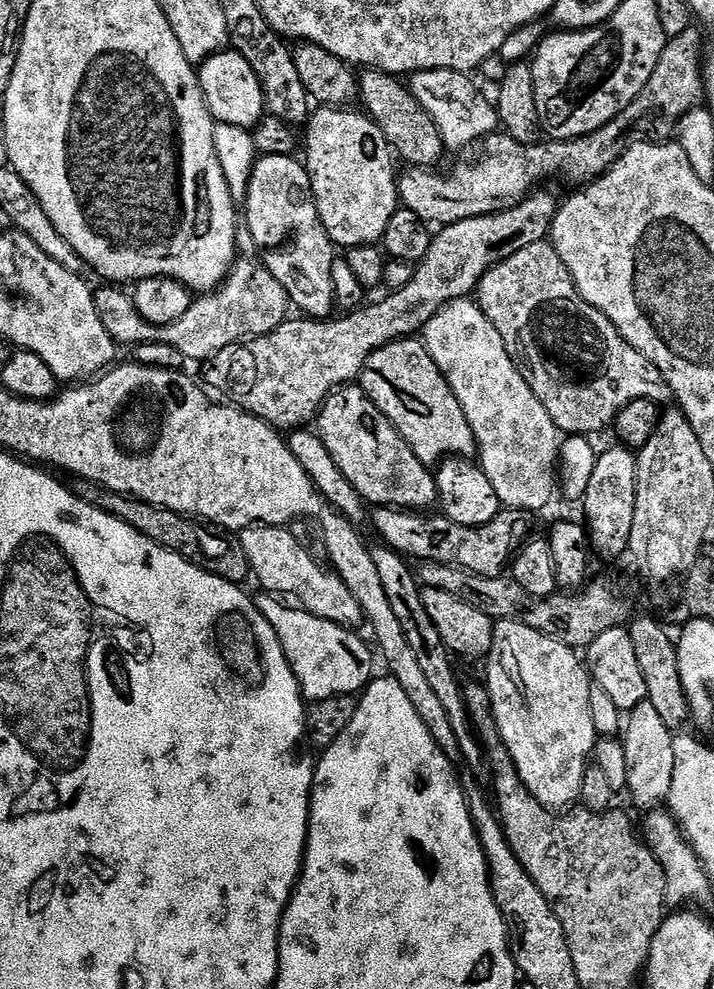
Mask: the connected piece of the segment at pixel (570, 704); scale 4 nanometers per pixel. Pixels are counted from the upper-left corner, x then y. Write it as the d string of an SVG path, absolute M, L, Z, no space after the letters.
M502 620L496 624L492 651L486 657L486 665L488 664L486 687L492 699L492 716L496 719L496 730L500 734L500 740L506 746L512 761L515 762L518 774L522 778L524 785L530 790L530 794L534 794L534 798L538 798L538 802L542 802L542 806L553 810L571 809L581 799L583 776L586 774L590 761L593 759L598 741L594 718L590 718L590 694L594 687L594 681L589 669L586 667L585 661L581 657L579 660L576 656L579 656L577 649L568 648L562 642L558 642L530 626L519 624L517 620Z

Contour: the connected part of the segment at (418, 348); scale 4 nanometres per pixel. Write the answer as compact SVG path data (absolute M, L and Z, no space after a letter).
M419 339L394 340L386 346L382 346L366 362L358 384L372 399L374 406L378 406L378 410L382 410L382 414L386 414L386 418L395 426L398 434L402 434L402 438L408 443L410 450L414 450L418 462L436 466L449 456L472 458L477 455L474 430L470 428L466 414L462 410L458 398L454 398L454 390L450 390L442 370L438 370L434 358L430 358L427 348Z

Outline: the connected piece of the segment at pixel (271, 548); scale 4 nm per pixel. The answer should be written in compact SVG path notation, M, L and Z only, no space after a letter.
M257 524L239 529L238 535L240 545L246 550L251 575L254 580L256 576L263 591L291 598L307 612L313 612L318 618L326 618L330 622L342 625L343 628L355 629L356 623L365 619L358 598L350 594L346 582L342 582L342 578L337 576L335 571L329 570L302 546L298 546L298 538L294 538L294 534L287 527Z

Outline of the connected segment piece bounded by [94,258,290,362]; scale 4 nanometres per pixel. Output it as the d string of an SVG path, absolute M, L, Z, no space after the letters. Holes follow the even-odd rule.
M237 259L228 273L227 280L214 292L193 299L190 310L182 314L173 324L151 324L138 314L131 295L116 286L100 286L96 288L96 309L102 318L102 326L115 340L117 345L135 346L146 342L166 342L182 354L185 361L211 361L227 348L251 341L253 338L269 336L276 327L289 319L290 301L282 282L270 274L259 259ZM120 291L120 292L119 292Z

